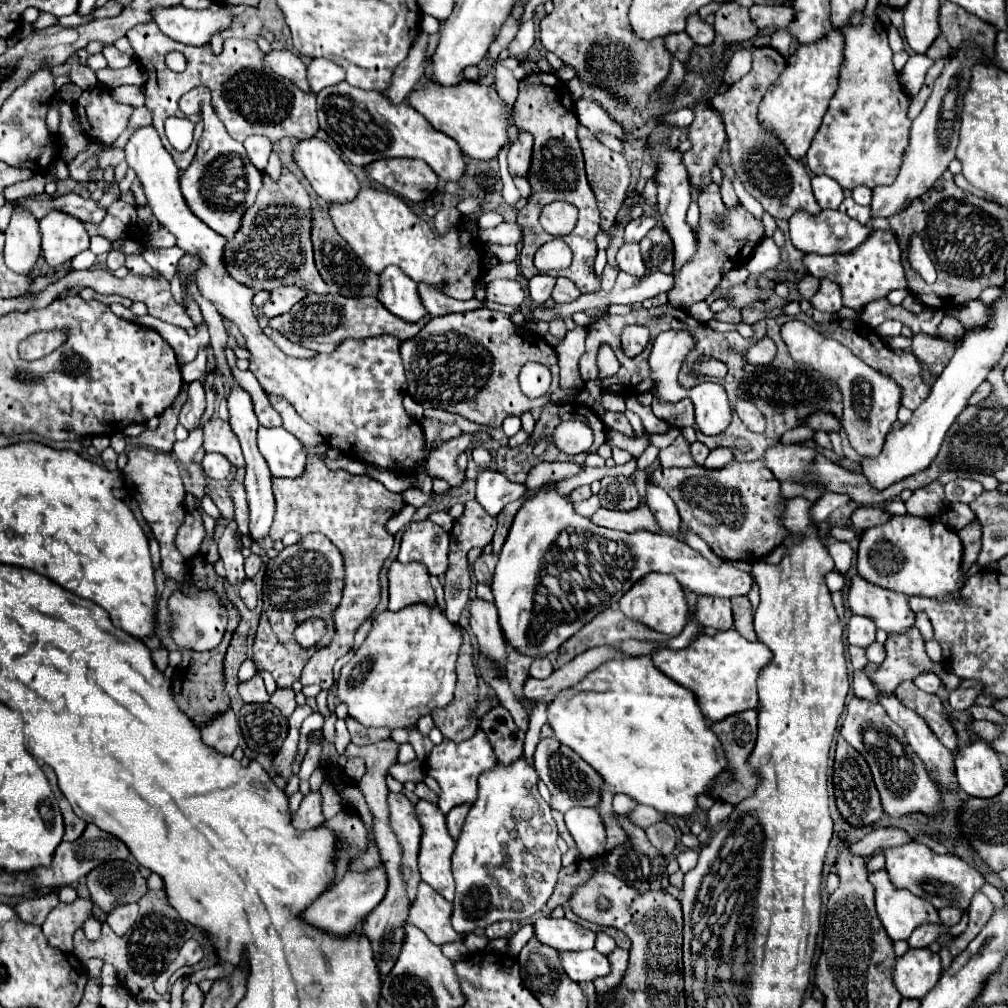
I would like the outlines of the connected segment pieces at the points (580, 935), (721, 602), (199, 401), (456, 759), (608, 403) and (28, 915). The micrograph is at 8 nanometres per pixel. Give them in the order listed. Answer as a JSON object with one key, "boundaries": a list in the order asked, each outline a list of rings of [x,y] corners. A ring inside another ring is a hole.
{"boundaries":[[[[540,918],[534,924],[534,932],[540,938],[540,942],[560,952],[590,950],[596,942],[596,934],[592,930],[566,918]]],[[[700,596],[696,616],[702,626],[716,628],[716,630],[730,630],[732,628],[732,606],[728,598],[716,596]]],[[[200,382],[188,384],[188,400],[180,410],[180,420],[178,422],[186,430],[194,430],[194,428],[202,426],[200,418],[202,418],[204,410],[206,410],[206,394],[204,394],[202,384]]],[[[482,728],[476,730],[476,734],[464,742],[452,742],[448,738],[444,738],[440,744],[436,744],[426,760],[426,774],[432,776],[440,788],[442,788],[442,794],[440,794],[440,800],[438,800],[438,806],[444,814],[448,814],[454,806],[458,804],[464,804],[464,802],[474,802],[478,792],[476,792],[476,782],[478,782],[478,776],[496,766],[496,754],[486,738],[486,734],[482,732]]],[[[602,392],[602,400],[600,400],[604,410],[612,410],[612,412],[626,412],[626,404],[624,398],[612,392]]],[[[44,894],[44,896],[38,896],[38,898],[22,900],[14,910],[16,910],[16,914],[18,914],[22,921],[26,923],[34,922],[37,918],[44,920],[48,912],[58,906],[58,902],[60,900],[58,900],[56,894]]]]}

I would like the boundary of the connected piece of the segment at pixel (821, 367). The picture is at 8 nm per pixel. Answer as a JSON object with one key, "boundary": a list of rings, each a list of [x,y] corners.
{"boundary":[[[792,320],[782,326],[782,338],[796,362],[812,366],[824,378],[834,380],[844,394],[844,416],[842,426],[846,430],[850,446],[862,456],[878,456],[884,444],[886,434],[896,422],[896,412],[900,408],[900,388],[888,376],[876,374],[868,364],[860,358],[852,356],[852,352],[834,339],[824,338],[814,328],[806,326],[800,320]]]}

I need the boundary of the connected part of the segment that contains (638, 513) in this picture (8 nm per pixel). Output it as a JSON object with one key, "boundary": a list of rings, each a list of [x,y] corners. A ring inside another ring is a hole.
{"boundary":[[[638,506],[636,510],[630,510],[630,512],[614,512],[614,510],[598,508],[590,516],[590,522],[594,522],[596,526],[622,530],[622,532],[648,530],[648,532],[658,532],[660,534],[660,526],[658,526],[656,518],[652,516],[652,512],[648,510],[648,506]]]}

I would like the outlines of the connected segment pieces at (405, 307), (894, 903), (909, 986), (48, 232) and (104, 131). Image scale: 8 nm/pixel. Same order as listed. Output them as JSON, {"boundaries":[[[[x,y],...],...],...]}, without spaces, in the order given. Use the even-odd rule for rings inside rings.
{"boundaries":[[[[388,266],[388,270],[380,274],[378,300],[386,306],[386,310],[406,322],[420,322],[428,316],[418,296],[418,286],[396,266]]],[[[886,870],[870,874],[870,884],[876,890],[876,910],[884,930],[894,942],[910,938],[910,934],[922,924],[942,924],[938,910],[932,904],[916,898],[910,890],[892,886]]],[[[928,948],[908,950],[896,960],[896,988],[904,998],[922,1000],[940,980],[942,964],[936,952]]],[[[58,210],[40,220],[40,232],[42,256],[50,268],[70,262],[76,254],[88,250],[90,246],[90,236],[82,222],[70,214],[60,214]]],[[[108,88],[84,90],[76,102],[76,114],[90,140],[116,142],[124,132],[132,106],[116,102]]]]}

